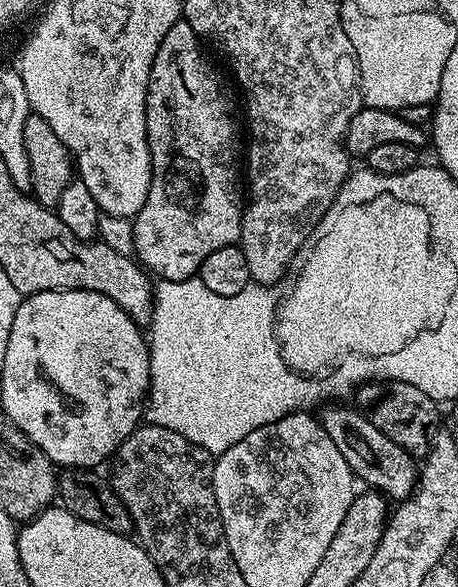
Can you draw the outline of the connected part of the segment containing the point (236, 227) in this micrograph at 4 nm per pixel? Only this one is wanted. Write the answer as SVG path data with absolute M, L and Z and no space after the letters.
M178 19L173 25L173 29L169 29L169 33L165 33L165 37L157 49L157 57L151 66L151 76L147 86L147 140L149 141L149 153L151 154L151 185L149 187L149 197L145 197L145 205L135 214L133 220L135 228L131 231L131 239L135 242L134 258L152 276L158 277L160 275L158 278L163 281L181 281L182 279L192 278L198 272L201 261L205 261L205 257L209 257L209 253L213 253L222 247L233 247L238 244L243 225L245 183L241 176L245 171L245 139L243 143L242 137L239 136L239 119L241 123L241 115L240 112L239 115L235 112L235 103L231 100L226 85L219 80L218 73L211 68L210 61L203 56L202 46L204 47L204 44L201 42L200 36L196 35L186 19Z

